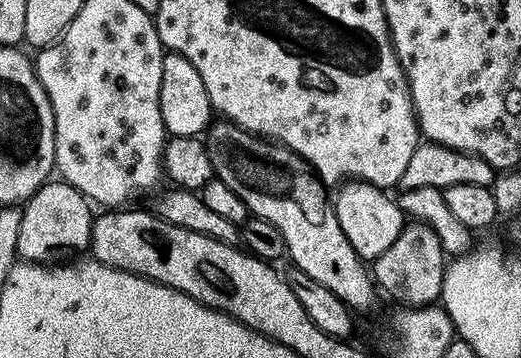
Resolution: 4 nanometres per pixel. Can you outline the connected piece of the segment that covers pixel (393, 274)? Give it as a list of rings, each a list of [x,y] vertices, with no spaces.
[[[411,221],[403,225],[401,234],[392,242],[392,247],[385,250],[372,264],[372,276],[375,283],[405,307],[425,306],[435,303],[440,297],[443,286],[443,272],[446,267],[446,253],[440,244],[439,237],[432,228],[422,222]]]

